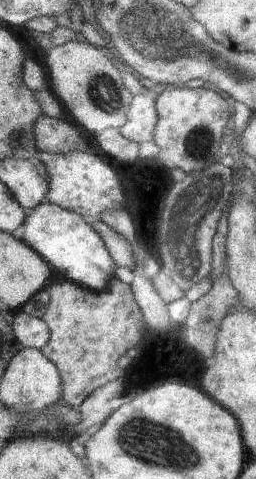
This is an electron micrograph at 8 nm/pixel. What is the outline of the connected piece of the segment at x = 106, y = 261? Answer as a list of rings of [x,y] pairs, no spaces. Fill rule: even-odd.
[[[43,200],[39,206],[27,212],[22,224],[22,241],[32,247],[63,279],[101,291],[107,287],[109,279],[120,275],[103,239],[92,228],[91,220],[77,212]]]

